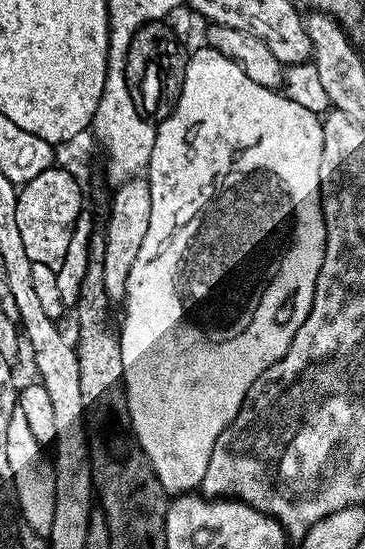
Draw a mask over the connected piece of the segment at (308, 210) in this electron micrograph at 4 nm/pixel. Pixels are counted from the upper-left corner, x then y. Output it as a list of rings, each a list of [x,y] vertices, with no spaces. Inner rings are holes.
[[[202,46],[191,52],[185,61],[179,102],[171,115],[157,124],[155,150],[151,150],[147,165],[151,222],[143,238],[144,248],[141,248],[134,273],[129,278],[129,319],[125,325],[125,336],[121,339],[121,353],[133,429],[139,446],[147,454],[166,493],[189,494],[200,489],[203,474],[207,474],[207,462],[211,462],[211,454],[223,430],[227,430],[229,423],[239,414],[253,383],[276,369],[273,367],[277,363],[280,365],[286,359],[285,355],[290,355],[299,326],[303,326],[311,310],[315,282],[325,257],[325,219],[319,186],[319,162],[323,162],[321,122],[320,115],[287,99],[281,90],[267,89],[257,85],[254,79],[247,78],[240,66],[231,58],[224,57],[219,50]]]

